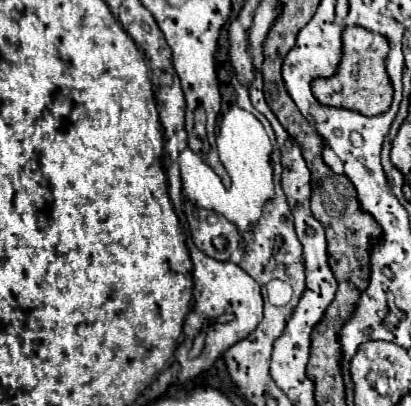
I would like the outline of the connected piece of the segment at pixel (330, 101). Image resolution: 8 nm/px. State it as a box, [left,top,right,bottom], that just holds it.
[312,27,392,115]

